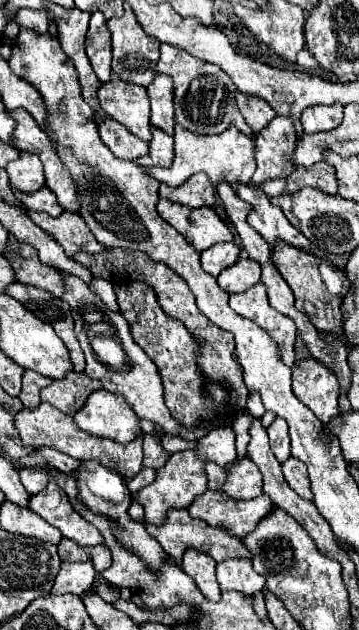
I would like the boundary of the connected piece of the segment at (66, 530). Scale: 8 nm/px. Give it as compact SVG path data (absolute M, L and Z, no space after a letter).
M50 481L48 487L40 491L38 495L32 495L30 501L32 501L30 509L34 513L38 513L50 525L58 527L64 537L76 541L78 545L104 543L102 533L92 523L88 523L84 517L80 517L80 513L76 513L64 489L60 489L54 481Z

